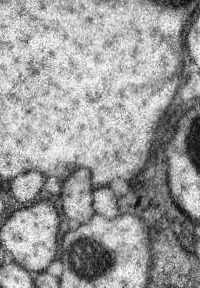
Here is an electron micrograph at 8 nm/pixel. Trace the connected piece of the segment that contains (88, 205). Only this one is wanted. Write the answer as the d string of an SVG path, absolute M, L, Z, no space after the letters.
M88 169L74 171L64 183L62 183L62 195L58 197L62 201L62 211L68 219L76 219L80 225L90 221L94 213L94 181L92 173Z

